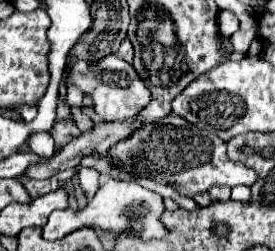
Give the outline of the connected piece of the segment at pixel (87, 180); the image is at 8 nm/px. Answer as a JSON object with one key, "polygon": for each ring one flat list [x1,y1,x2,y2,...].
{"polygon":[[81,168,79,173,80,187,87,199,92,199,99,189,100,173,94,168]]}

